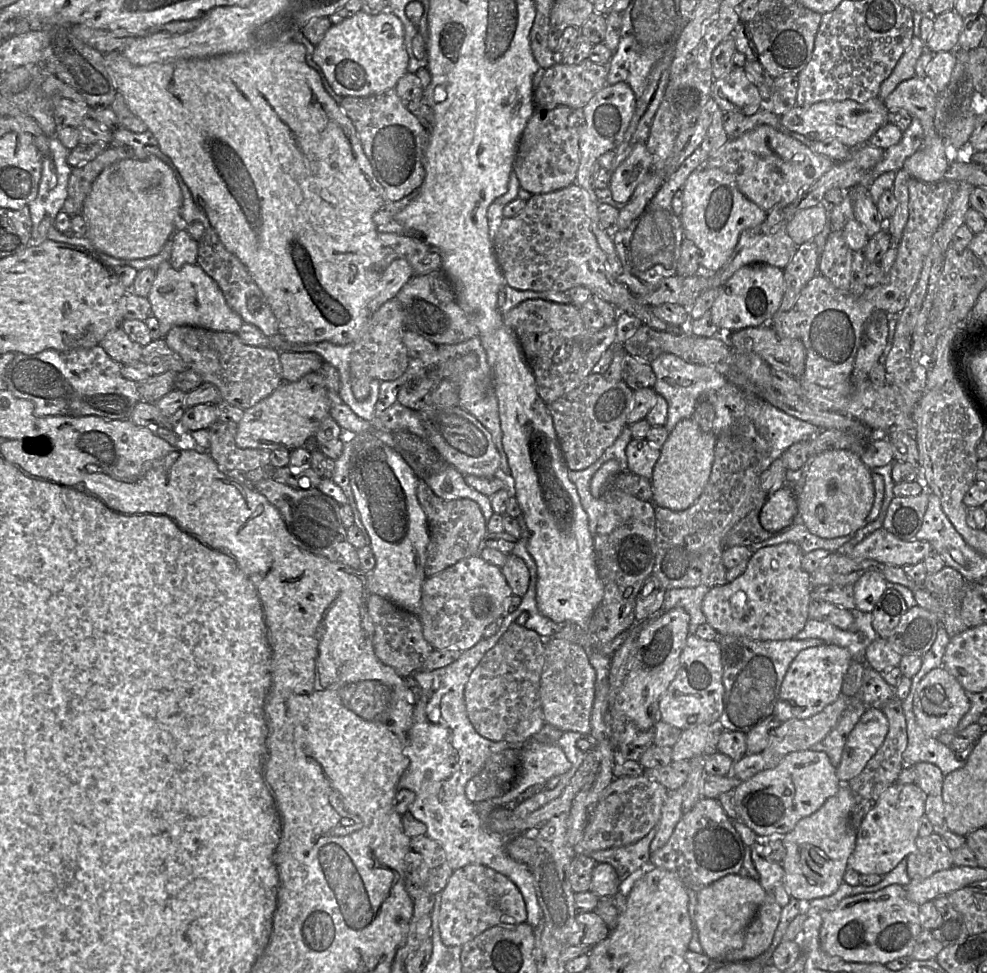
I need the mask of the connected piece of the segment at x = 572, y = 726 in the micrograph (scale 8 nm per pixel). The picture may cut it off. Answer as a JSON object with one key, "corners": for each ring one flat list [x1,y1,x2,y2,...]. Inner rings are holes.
{"corners":[[547,639,540,699,546,723,562,732,574,731,584,736,591,736,596,672,590,664,589,654,583,646,572,640]]}

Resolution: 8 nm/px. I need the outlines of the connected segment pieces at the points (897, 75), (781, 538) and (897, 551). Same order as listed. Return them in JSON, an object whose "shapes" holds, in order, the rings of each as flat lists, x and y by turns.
{"shapes":[[[913,35,911,43,903,53,890,76,881,84,879,98,884,100,901,82,915,77,915,65,925,51,920,37]],[[798,508,798,516,795,519,794,523,796,525,794,525,787,532,776,535,768,540,763,541,763,542,751,545,750,546,751,551,755,552,761,548,778,545,778,544,781,544,784,542,793,542,801,548,801,550,803,551,804,554,810,553,810,552,812,552,814,550,818,550,818,549,824,549,824,550,829,551,830,553,835,553,840,546,842,546,843,544,848,542,849,539,852,537,852,536,843,536,843,537,838,537,838,538,825,539,825,538,821,538,821,537,818,537,816,535,812,534,807,529,807,527,804,525,804,523,802,523,802,519,799,515,799,508]],[[881,527,857,544,849,556,854,560,871,559,904,567,923,562,932,550,928,541,917,539,904,541]]]}

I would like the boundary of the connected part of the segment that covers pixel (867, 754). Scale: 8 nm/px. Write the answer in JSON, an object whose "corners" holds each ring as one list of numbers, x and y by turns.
{"corners":[[868,708,849,734,836,770,842,784,857,777,882,746,889,730,888,719,880,709]]}

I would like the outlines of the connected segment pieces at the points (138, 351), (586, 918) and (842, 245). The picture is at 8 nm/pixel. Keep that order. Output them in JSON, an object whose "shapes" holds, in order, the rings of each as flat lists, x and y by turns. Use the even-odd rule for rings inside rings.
{"shapes":[[[121,326,109,331,98,345,122,365,143,360,143,346,132,341]],[[596,911,578,912,575,929,568,939,568,945,584,944,594,947,610,933,610,928]],[[831,231,818,263,818,274,826,277,837,289,850,292,851,271,854,252,846,244,843,231]]]}

